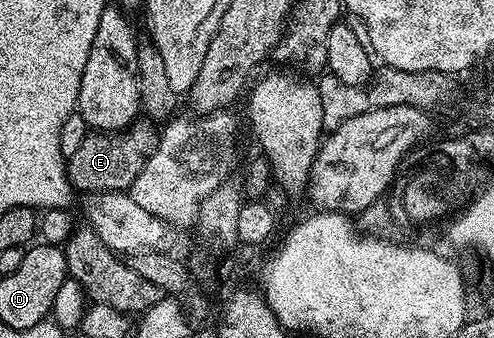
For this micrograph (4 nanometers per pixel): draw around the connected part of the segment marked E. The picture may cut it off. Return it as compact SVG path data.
M147 118L134 121L121 133L88 133L75 154L67 158L66 176L74 189L83 194L128 191L156 150L159 140L158 127Z

